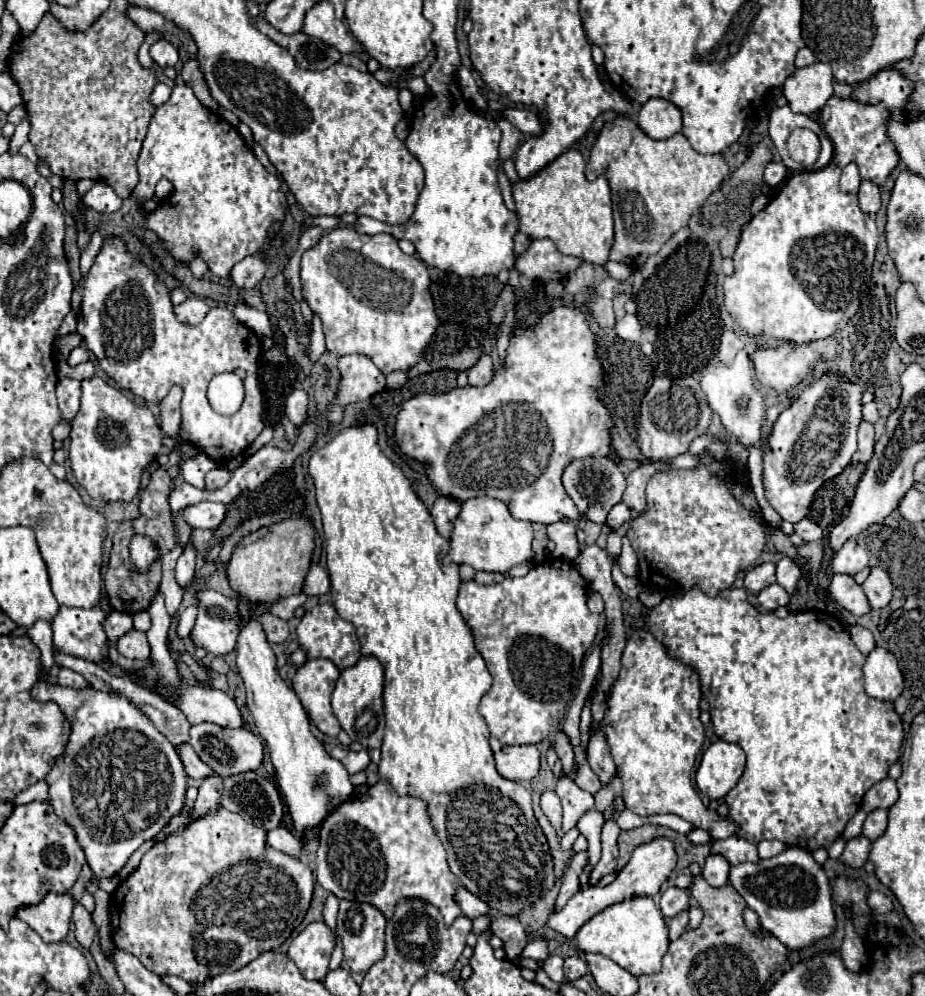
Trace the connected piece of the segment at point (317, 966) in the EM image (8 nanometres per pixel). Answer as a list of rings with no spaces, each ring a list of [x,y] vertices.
[[[321,920],[311,922],[289,944],[289,958],[297,964],[307,980],[325,980],[329,972],[329,958],[335,948],[335,932]]]

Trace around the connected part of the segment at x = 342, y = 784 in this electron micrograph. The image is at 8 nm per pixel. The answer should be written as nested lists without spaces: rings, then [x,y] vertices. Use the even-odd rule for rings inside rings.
[[[239,596],[237,610],[241,626],[235,652],[237,668],[247,688],[247,706],[255,718],[261,738],[269,748],[271,762],[277,770],[277,784],[285,794],[285,804],[293,818],[295,832],[303,838],[307,828],[319,826],[341,802],[351,796],[353,784],[349,782],[349,772],[343,768],[343,764],[333,760],[325,752],[323,744],[311,734],[307,712],[303,710],[297,694],[279,676],[275,652],[267,642],[263,626],[255,618],[253,602]]]

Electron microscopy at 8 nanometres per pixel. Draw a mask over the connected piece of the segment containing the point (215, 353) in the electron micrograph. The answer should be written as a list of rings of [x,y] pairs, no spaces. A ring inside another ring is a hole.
[[[109,236],[103,240],[103,246],[85,278],[83,286],[83,302],[77,318],[77,332],[83,336],[87,348],[97,356],[99,366],[107,372],[109,378],[113,378],[123,390],[133,392],[145,402],[161,402],[169,388],[173,384],[181,384],[185,390],[185,396],[181,400],[181,436],[185,440],[195,442],[207,456],[211,456],[215,462],[225,464],[229,458],[235,458],[237,454],[245,452],[249,444],[257,438],[257,434],[265,428],[263,424],[263,394],[259,388],[259,376],[257,376],[257,358],[259,358],[259,338],[239,324],[231,310],[223,308],[211,308],[203,324],[199,326],[185,326],[177,320],[173,312],[173,302],[169,296],[169,286],[157,280],[157,276],[137,260],[135,254],[127,252],[125,242],[117,236]],[[245,370],[245,400],[237,414],[233,416],[221,416],[205,398],[207,384],[211,376],[221,372],[235,372]]]

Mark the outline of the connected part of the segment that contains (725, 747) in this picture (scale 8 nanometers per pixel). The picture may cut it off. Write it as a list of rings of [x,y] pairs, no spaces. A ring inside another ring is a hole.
[[[717,740],[701,756],[697,768],[697,788],[711,800],[723,798],[745,770],[745,752],[733,742]]]

